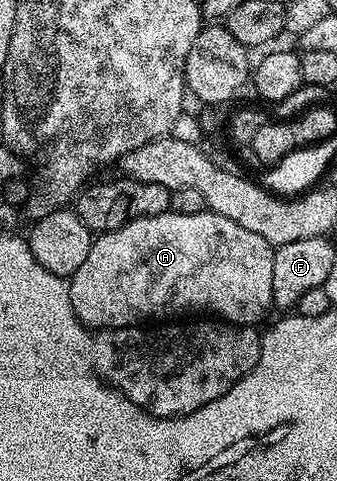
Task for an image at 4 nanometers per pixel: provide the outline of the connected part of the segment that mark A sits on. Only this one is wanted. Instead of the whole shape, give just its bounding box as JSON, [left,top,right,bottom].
[68,210,274,330]

